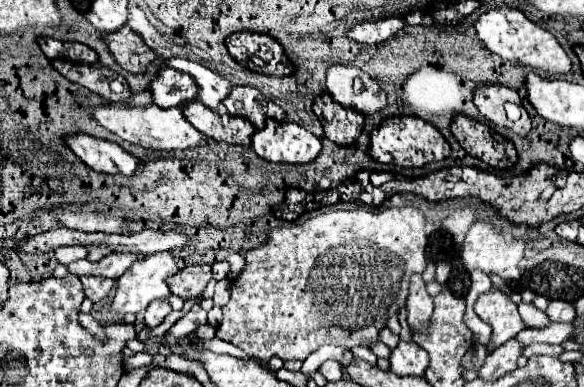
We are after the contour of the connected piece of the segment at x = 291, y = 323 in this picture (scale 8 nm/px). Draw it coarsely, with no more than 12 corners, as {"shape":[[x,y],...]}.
{"shape":[[414,206],[246,252],[216,330],[248,356],[368,346],[426,268]]}

